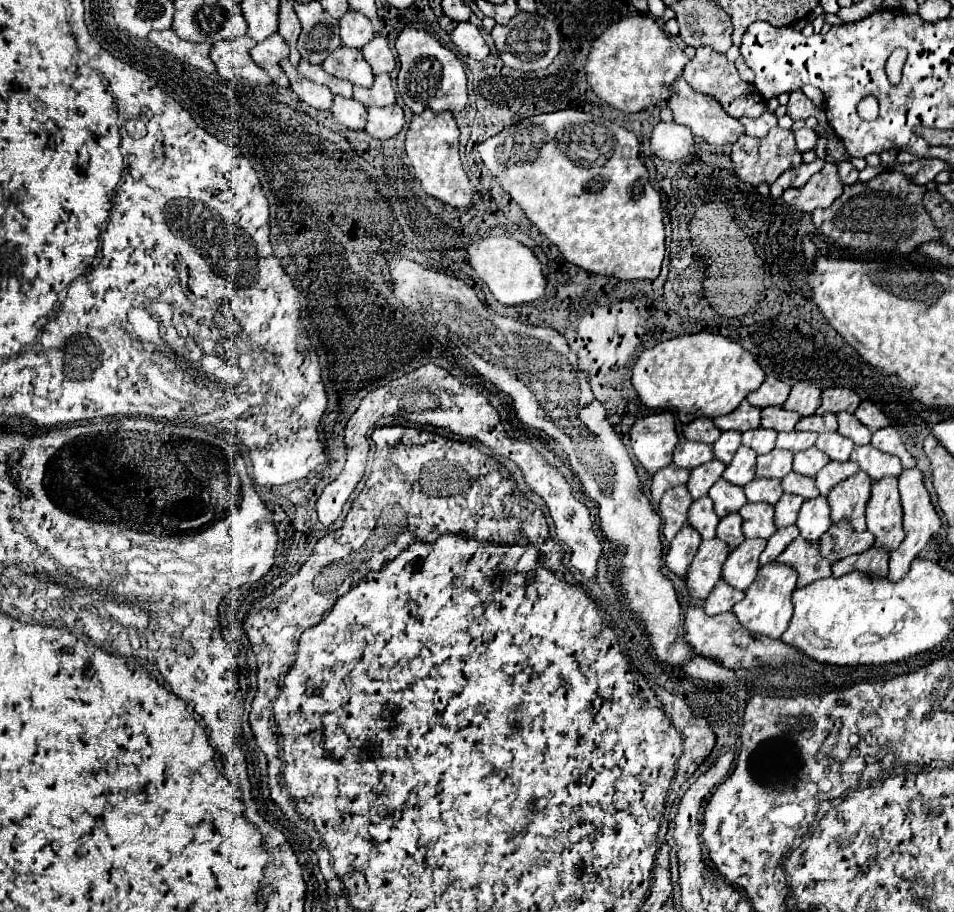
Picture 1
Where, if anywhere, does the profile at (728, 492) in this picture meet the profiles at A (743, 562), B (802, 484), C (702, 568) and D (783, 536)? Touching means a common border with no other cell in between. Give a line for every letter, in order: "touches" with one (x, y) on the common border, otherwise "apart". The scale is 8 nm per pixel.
A: apart
B: apart
C: apart
D: apart

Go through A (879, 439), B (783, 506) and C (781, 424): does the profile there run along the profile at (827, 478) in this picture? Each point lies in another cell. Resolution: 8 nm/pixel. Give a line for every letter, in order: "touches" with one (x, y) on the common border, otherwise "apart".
A: apart
B: apart
C: apart

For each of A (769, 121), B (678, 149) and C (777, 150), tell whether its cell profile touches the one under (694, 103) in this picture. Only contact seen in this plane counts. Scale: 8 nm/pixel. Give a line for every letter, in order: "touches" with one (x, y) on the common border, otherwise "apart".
A: touches (741, 125)
B: touches (686, 126)
C: touches (737, 138)

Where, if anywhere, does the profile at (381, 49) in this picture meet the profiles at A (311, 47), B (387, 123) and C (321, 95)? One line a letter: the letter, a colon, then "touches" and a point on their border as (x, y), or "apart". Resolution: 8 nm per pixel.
A: apart
B: apart
C: apart

